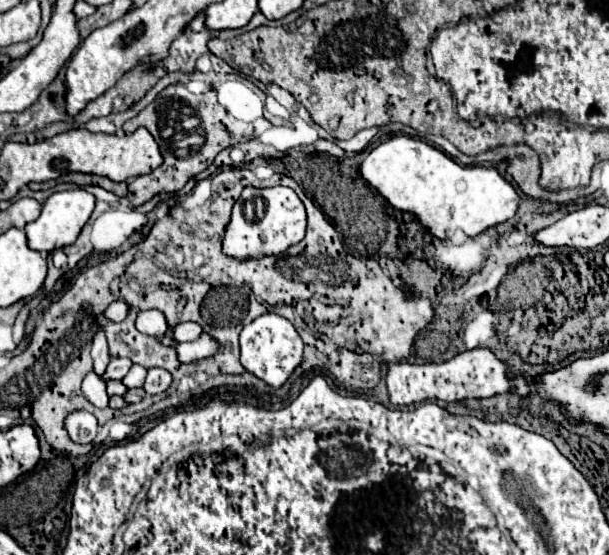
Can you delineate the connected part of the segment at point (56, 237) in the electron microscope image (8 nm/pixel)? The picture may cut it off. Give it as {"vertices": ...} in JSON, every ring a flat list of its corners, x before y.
{"vertices":[[69,189,69,191,59,191,53,193,45,205,41,215,33,221,25,225,25,235,27,235,27,243,33,251,41,251,41,253,51,253,55,249,67,247,71,243,75,243,77,235,81,233,81,229,85,227,87,219,91,217,95,207,95,197,83,189]]}

